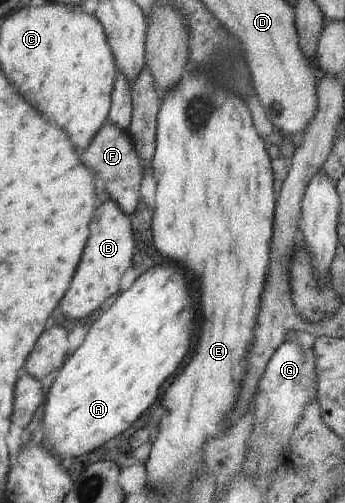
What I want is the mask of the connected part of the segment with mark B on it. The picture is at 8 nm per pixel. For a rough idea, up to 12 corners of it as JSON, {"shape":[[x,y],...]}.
{"shape":[[111,198],[97,206],[85,252],[59,304],[88,321],[137,251]]}

